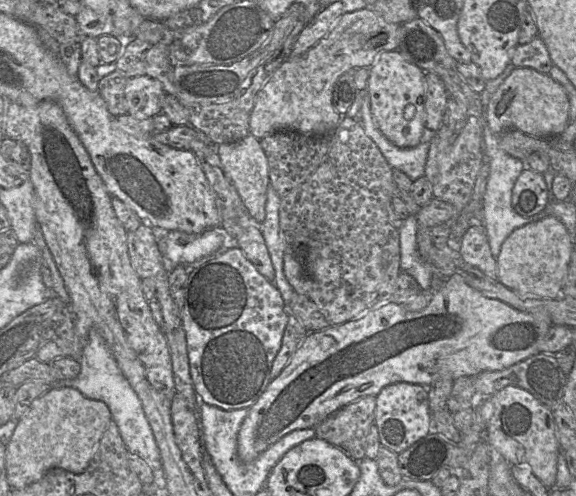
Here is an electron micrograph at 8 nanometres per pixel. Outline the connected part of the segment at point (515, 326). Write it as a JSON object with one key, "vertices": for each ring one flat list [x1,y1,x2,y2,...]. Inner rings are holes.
{"vertices":[[452,275,446,280,444,286,434,294,434,297,429,304,421,311,409,312,401,305,390,302,385,305,380,305,379,307,373,307,370,311,364,312,362,315,346,323,330,325,326,329,310,332,280,375,271,380,258,400,249,408,248,414,238,433,238,457,244,463,252,462,271,445,288,433,299,429,315,428,315,426,327,416,333,414,342,407,363,397,377,397,382,389,395,383,406,382,422,386,430,386,430,384,440,379,456,381,462,377,475,377,482,372,504,370,540,353,539,344,545,338,551,326,553,326,553,323,547,312,521,312,500,300,490,299,483,296,479,291,470,287,462,276]]}

